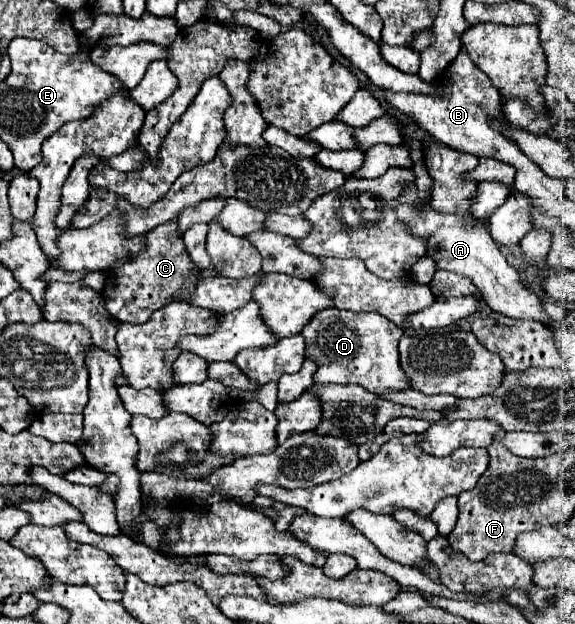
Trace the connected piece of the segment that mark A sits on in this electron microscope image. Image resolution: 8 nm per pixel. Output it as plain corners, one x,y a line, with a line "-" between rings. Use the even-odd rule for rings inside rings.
405,139
405,141
411,145
411,157
415,161
413,171
415,171
417,179
415,179
413,187
403,191
403,195
399,199
401,205
397,207
397,215
401,221
411,225
415,235
431,235
427,241
427,255
437,261
439,269
455,271
455,273
461,273
461,275
467,275
469,279
473,279
475,287
479,289
479,293
483,293
483,299
489,303
489,307
493,311
497,311
505,317
513,317
513,319
535,319
541,323
551,321
551,317
541,309
539,297
525,287
519,271
513,265
509,265
507,259
501,255
499,247
491,239
485,225
467,227
467,225
463,225
461,215
443,215
443,213
437,213
435,209
431,209
431,205
427,203
431,199
431,179
427,177
425,165
423,165
421,143
415,139
-
417,207
421,209
421,213
415,211

